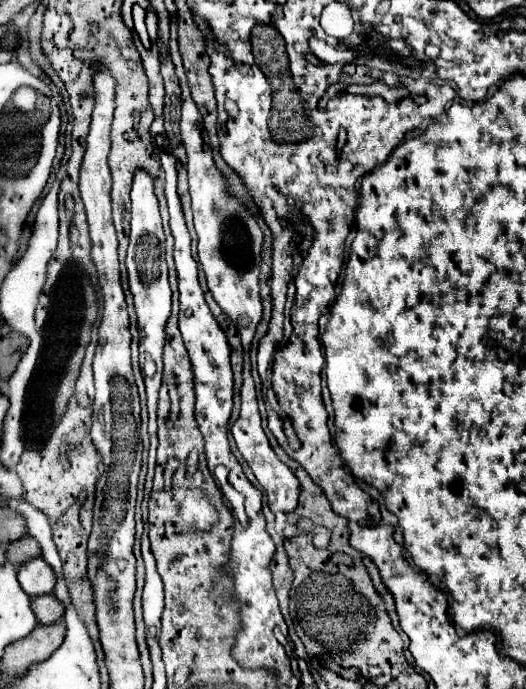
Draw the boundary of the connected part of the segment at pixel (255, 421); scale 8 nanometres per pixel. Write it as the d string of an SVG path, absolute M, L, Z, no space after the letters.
M247 360L247 368L243 368L243 386L241 386L241 414L237 418L237 422L231 428L231 434L235 438L237 450L241 452L241 456L245 458L245 462L249 464L249 468L253 470L257 482L265 488L267 498L269 498L269 508L271 512L293 512L297 508L297 498L299 498L299 480L295 478L295 474L289 470L289 466L285 466L277 454L273 452L273 448L269 446L269 440L261 428L261 416L259 416L259 408L257 408L257 396L255 396L255 384L251 378L251 362Z

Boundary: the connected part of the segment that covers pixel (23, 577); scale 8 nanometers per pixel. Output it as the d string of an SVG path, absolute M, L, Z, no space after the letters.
M33 558L19 566L19 584L29 596L51 594L55 588L55 572L43 558Z

